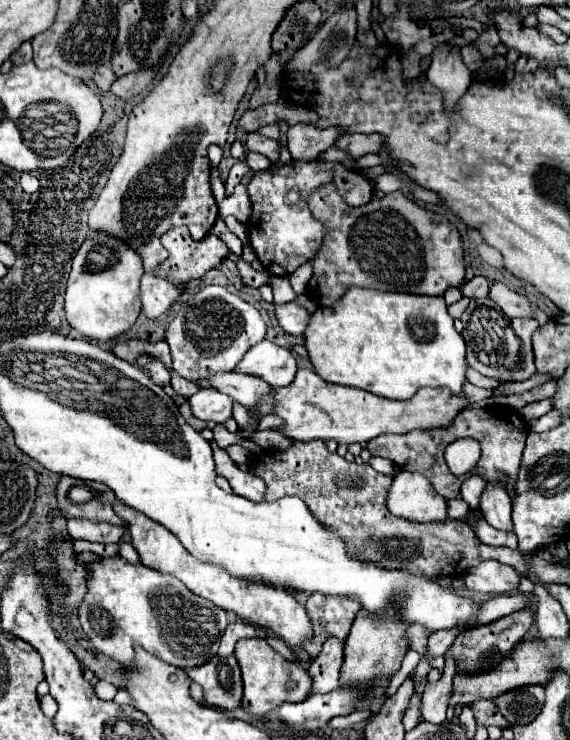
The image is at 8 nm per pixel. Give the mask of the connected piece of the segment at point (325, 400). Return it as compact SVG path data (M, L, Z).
M300 369L296 379L288 387L276 391L276 415L286 421L286 427L278 429L290 439L312 441L312 439L336 439L338 443L368 443L382 433L410 433L416 429L444 429L450 427L458 413L462 413L470 401L464 393L450 393L442 389L422 389L408 401L392 401L378 397L362 389L350 389L322 381L314 371Z

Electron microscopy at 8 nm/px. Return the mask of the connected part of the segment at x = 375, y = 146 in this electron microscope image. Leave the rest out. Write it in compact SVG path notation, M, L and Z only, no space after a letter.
M348 133L348 135L342 135L334 145L338 149L346 151L350 157L360 159L360 157L364 157L368 153L378 153L382 149L384 141L382 141L382 135L378 135L378 133L372 133L372 135Z

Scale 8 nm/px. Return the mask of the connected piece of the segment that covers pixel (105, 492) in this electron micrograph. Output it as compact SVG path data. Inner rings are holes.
M62 477L56 485L56 499L58 499L58 509L62 511L66 519L78 517L78 519L94 519L94 521L108 521L114 525L124 525L122 519L112 509L112 501L116 499L116 495L102 483L94 483L94 481L82 483L74 477ZM74 485L88 487L94 493L94 497L86 503L72 503L68 499L68 491Z

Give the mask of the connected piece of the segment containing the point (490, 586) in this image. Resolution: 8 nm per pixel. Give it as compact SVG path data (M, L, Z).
M484 561L478 567L472 567L464 573L464 583L470 591L480 593L508 593L518 587L520 573L514 567L498 563L498 561Z

